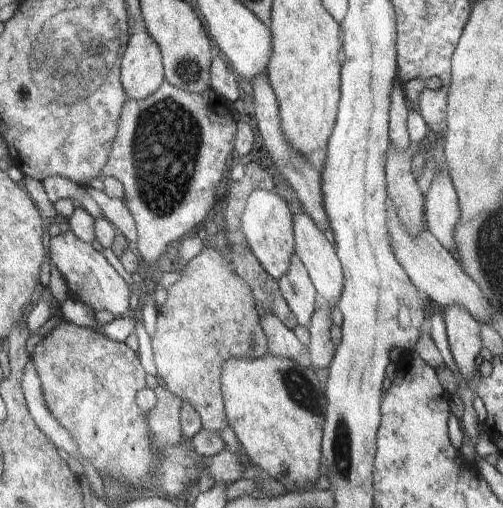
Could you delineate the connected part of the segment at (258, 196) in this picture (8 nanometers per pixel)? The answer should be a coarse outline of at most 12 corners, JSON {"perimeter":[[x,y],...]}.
{"perimeter":[[266,188],[242,216],[250,255],[275,280],[296,252],[294,216]]}

